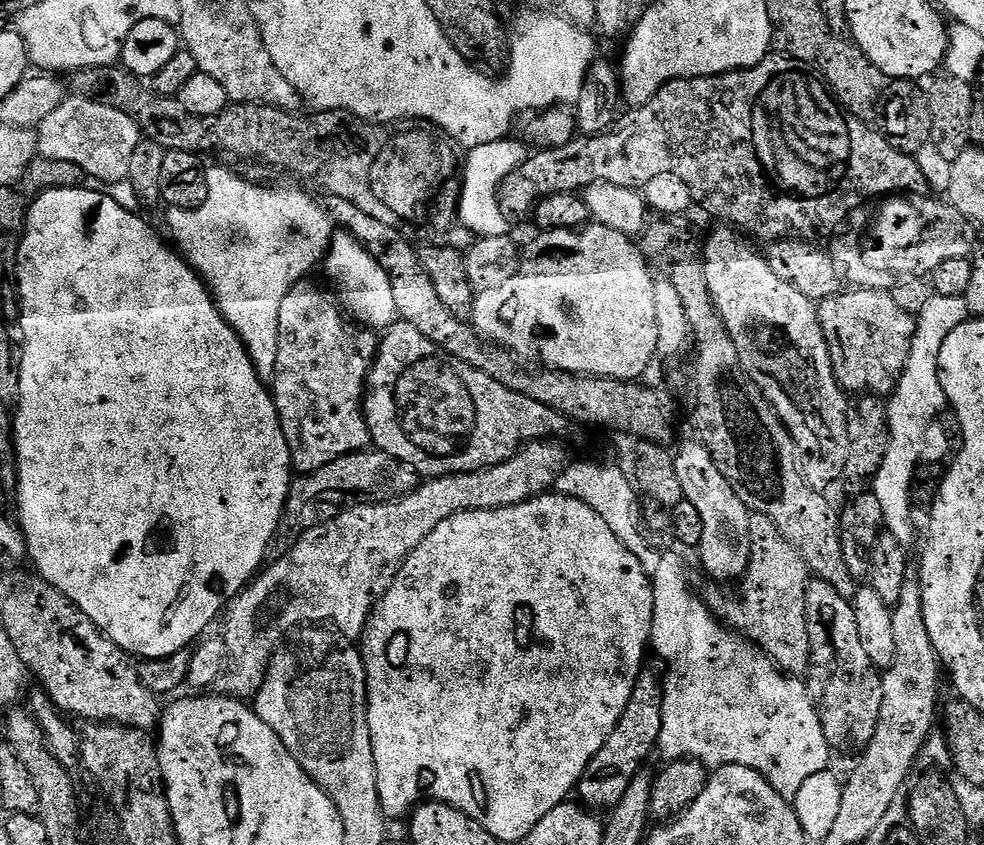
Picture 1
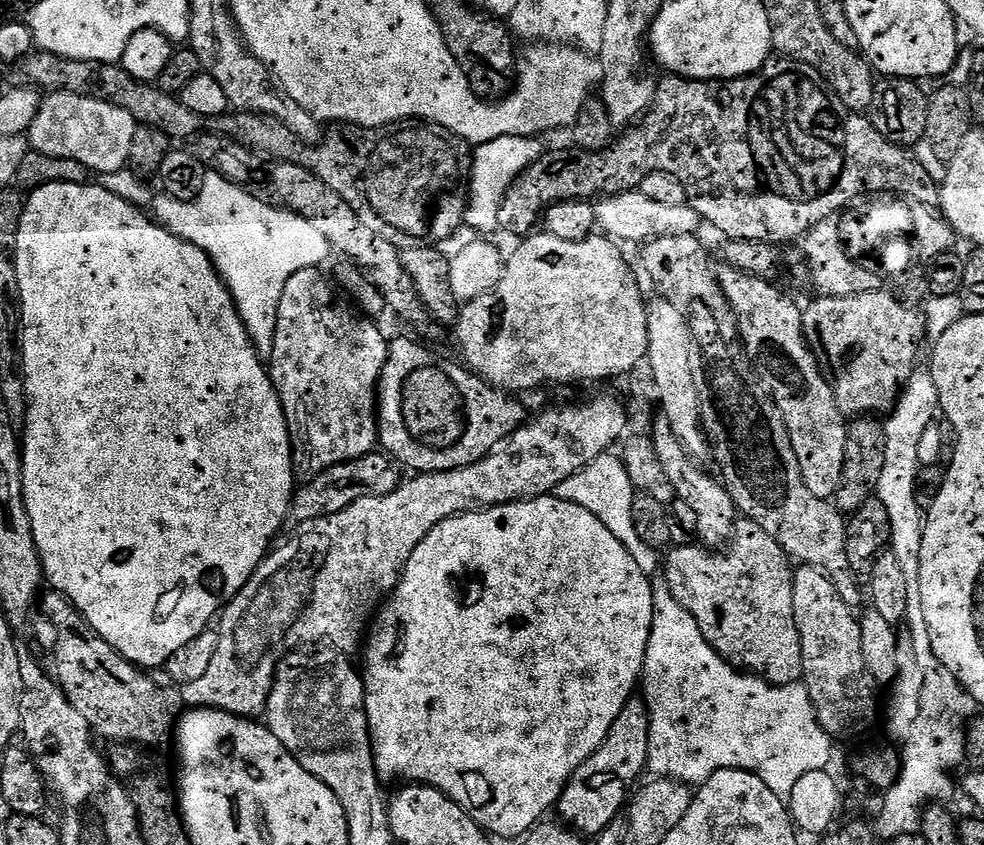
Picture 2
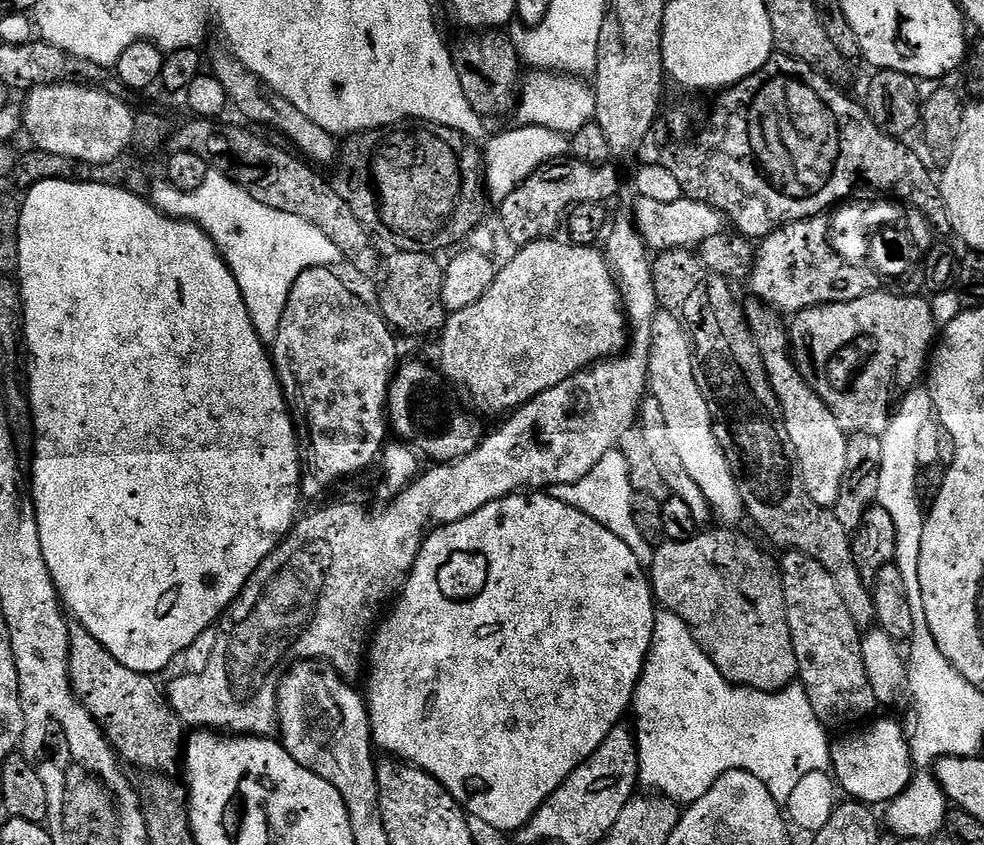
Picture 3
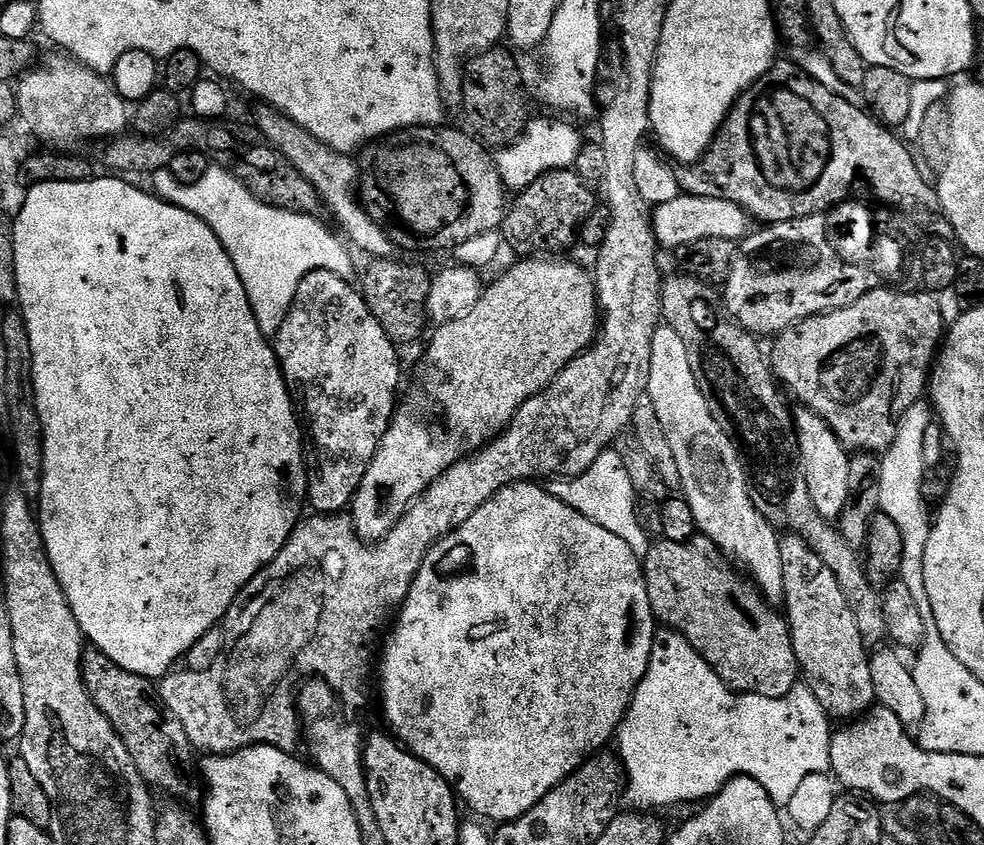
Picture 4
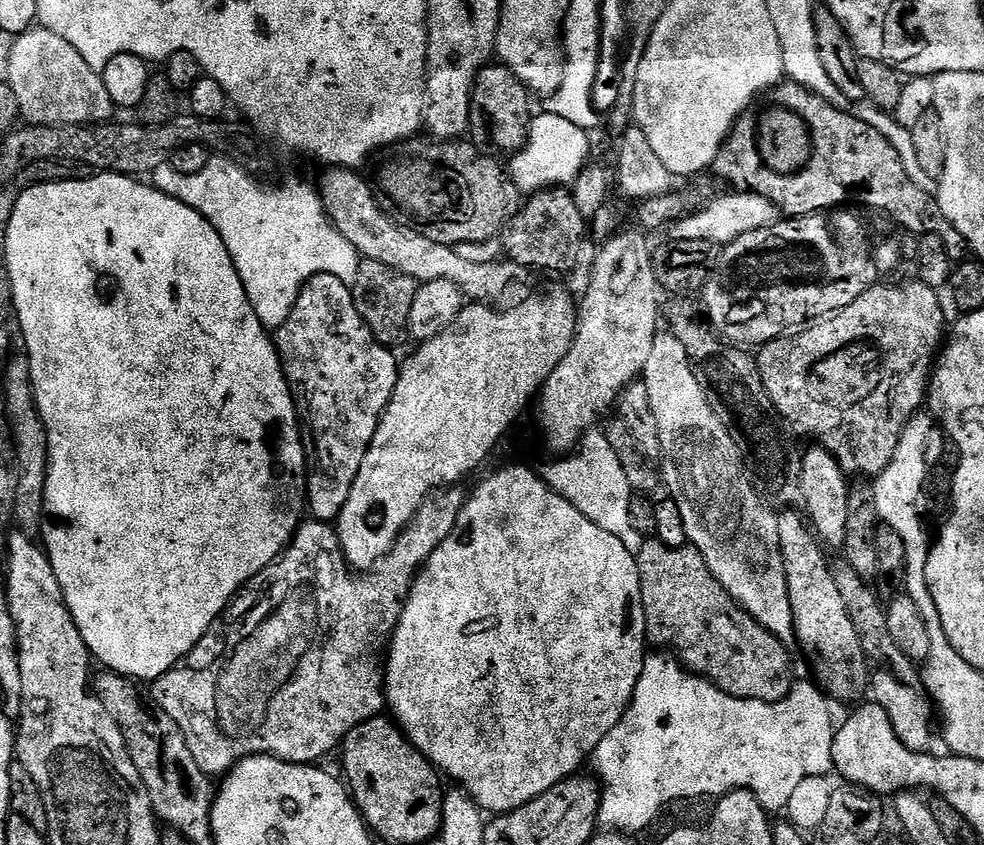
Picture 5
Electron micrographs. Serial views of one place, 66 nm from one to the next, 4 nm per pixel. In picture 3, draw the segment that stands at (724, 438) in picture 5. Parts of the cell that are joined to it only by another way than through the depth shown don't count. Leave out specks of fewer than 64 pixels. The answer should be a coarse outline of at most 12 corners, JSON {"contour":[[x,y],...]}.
{"contour":[[657,311],[648,363],[670,442],[715,519],[746,516],[692,365],[692,337]]}

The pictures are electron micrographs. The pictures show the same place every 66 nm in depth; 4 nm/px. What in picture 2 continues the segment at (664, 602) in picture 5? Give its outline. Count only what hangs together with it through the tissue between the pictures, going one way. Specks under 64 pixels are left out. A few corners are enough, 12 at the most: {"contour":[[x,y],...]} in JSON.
{"contour":[[740,518],[676,546],[670,594],[733,668],[803,677],[794,564]]}

